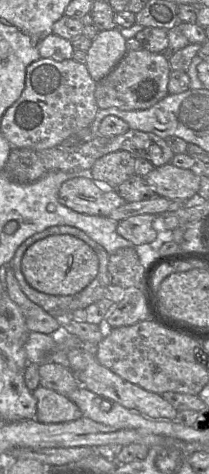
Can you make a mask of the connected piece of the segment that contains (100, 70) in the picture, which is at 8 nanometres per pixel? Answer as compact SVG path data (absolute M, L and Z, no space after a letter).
M120 29L98 32L92 40L91 47L86 52L86 67L91 77L96 81L104 78L123 58L126 52L126 39Z

